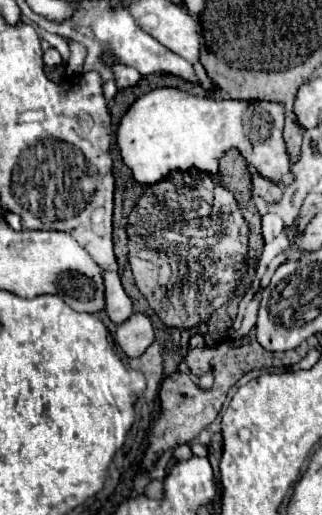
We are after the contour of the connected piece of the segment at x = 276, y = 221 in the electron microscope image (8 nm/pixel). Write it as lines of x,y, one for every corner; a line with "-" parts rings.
271,212
261,218
261,224
263,224
263,238
265,238
265,242
271,242
283,230
283,220
277,214
271,214

